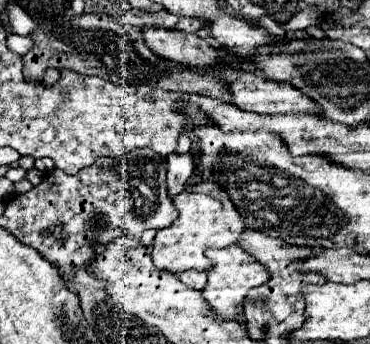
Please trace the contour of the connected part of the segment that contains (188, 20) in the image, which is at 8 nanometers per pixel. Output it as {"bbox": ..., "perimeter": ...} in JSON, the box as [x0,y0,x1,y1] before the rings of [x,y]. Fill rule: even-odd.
{"bbox":[176,17,204,33],"perimeter":[[[182,17],[176,25],[176,29],[186,31],[186,33],[196,33],[202,27],[204,27],[204,23],[200,23],[200,19],[192,19],[192,17]]]}

